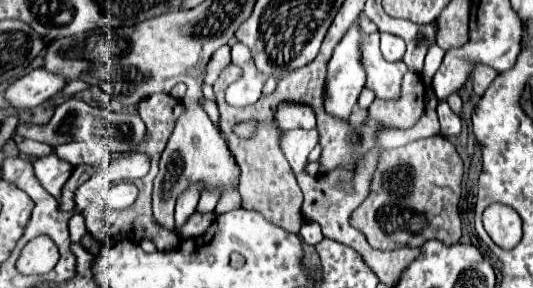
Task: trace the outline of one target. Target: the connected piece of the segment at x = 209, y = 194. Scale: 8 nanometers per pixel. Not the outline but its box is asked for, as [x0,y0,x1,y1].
[198,188,220,212]

